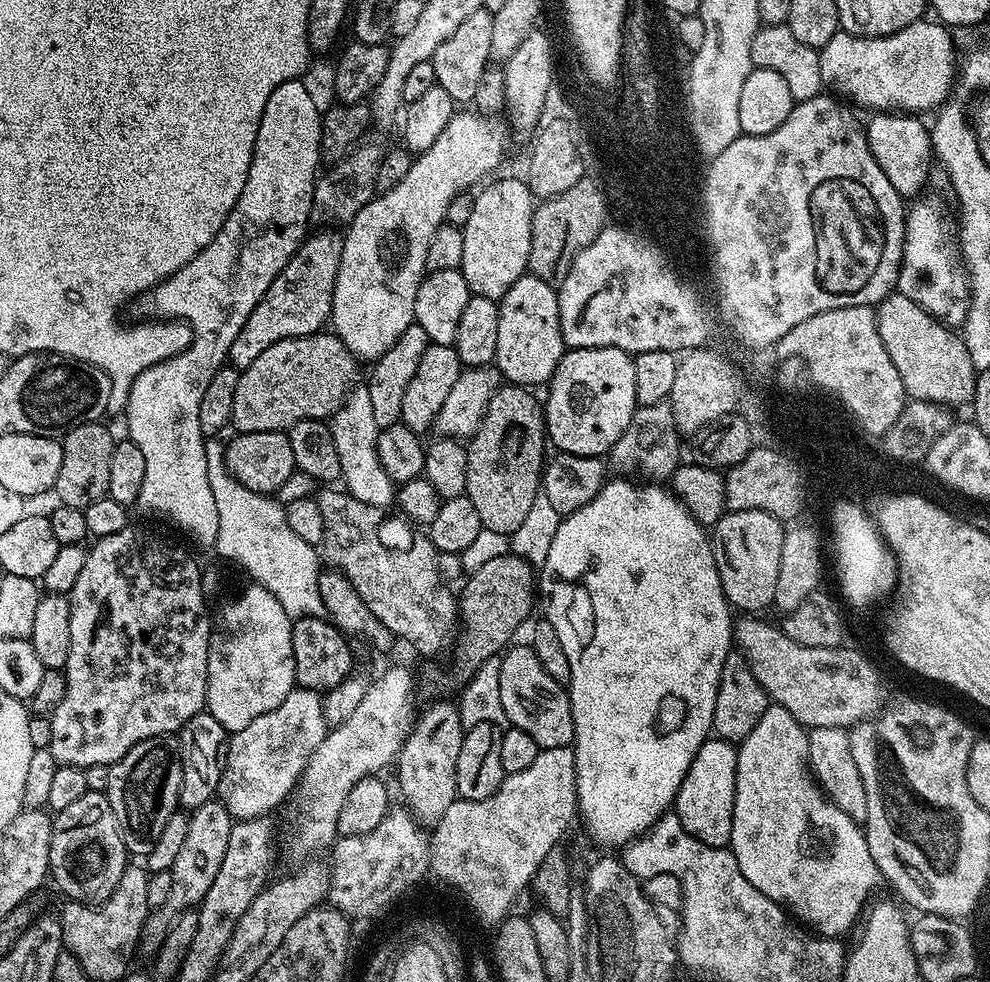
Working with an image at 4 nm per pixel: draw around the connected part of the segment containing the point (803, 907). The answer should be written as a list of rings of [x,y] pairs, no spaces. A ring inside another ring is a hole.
[[[769,703],[766,714],[758,718],[758,726],[754,726],[754,730],[750,730],[750,734],[746,734],[746,738],[739,741],[736,750],[734,812],[738,812],[738,820],[732,823],[730,846],[742,846],[744,850],[732,852],[738,866],[741,868],[744,862],[739,858],[740,854],[748,856],[746,850],[754,848],[754,842],[750,844],[744,840],[764,840],[770,856],[770,880],[766,876],[754,878],[750,886],[758,886],[758,890],[762,890],[766,898],[791,913],[801,925],[825,938],[843,937],[843,932],[857,927],[869,903],[868,895],[871,894],[876,880],[878,884],[881,874],[876,868],[874,858],[870,858],[870,846],[864,837],[863,827],[857,820],[850,818],[850,814],[834,806],[832,799],[825,794],[820,783],[812,775],[812,767],[808,761],[808,732],[804,725],[798,722],[798,718],[790,714],[790,710]],[[760,764],[788,764],[788,784],[780,784],[782,778],[778,778],[776,784],[776,774],[772,774],[770,778],[766,766]]]

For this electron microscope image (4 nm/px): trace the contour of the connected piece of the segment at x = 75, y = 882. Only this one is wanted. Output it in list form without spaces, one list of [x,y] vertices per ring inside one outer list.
[[[87,792],[78,798],[78,802],[66,806],[66,810],[55,813],[50,838],[50,862],[48,871],[51,883],[56,883],[68,895],[69,901],[78,904],[100,904],[118,886],[124,877],[124,869],[129,867],[130,853],[124,847],[124,839],[118,826],[118,818],[114,818],[114,810],[110,806],[107,795],[103,792]]]

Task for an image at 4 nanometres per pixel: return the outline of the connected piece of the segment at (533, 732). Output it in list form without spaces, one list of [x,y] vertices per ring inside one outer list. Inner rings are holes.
[[[527,643],[518,644],[501,655],[499,685],[508,723],[518,730],[526,730],[542,750],[569,747],[574,741],[574,718],[565,685],[554,682],[554,678],[546,674],[532,647]]]

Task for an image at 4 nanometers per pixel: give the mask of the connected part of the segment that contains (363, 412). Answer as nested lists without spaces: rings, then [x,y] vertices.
[[[358,384],[348,393],[344,404],[329,419],[331,437],[334,438],[335,450],[338,452],[339,468],[345,491],[359,501],[379,508],[386,508],[396,498],[396,486],[382,468],[377,454],[377,438],[380,427],[371,408],[371,399],[367,385]]]

